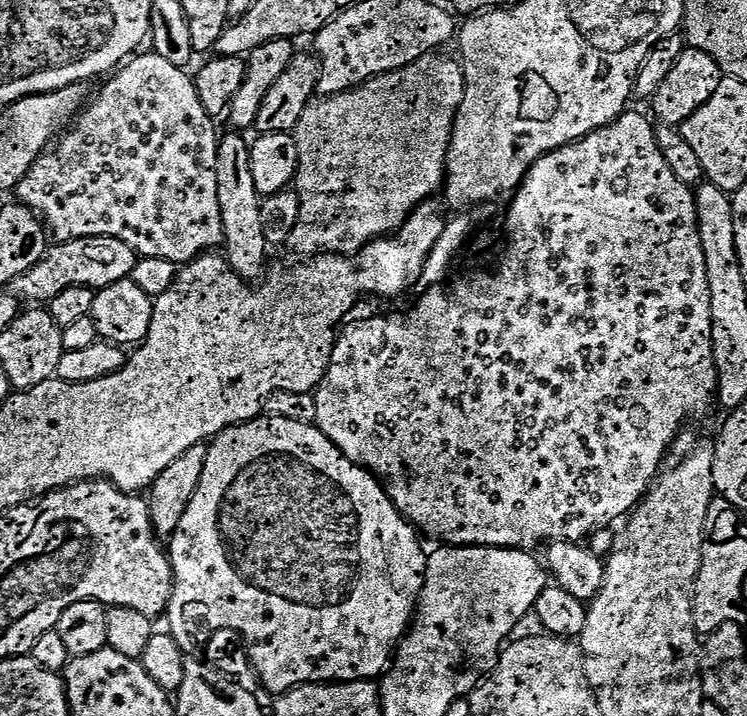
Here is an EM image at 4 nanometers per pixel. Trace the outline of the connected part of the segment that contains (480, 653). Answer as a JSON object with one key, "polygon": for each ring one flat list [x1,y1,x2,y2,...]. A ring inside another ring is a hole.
{"polygon":[[459,546,460,548,440,548,436,553,428,556,428,567,424,569,424,585,420,591,420,598,410,625,410,631,400,641,394,659,400,664,484,664,484,669,491,672,496,661,505,647,510,630,518,624,523,616,529,615,538,602,538,594,549,587,550,580,546,575,546,568,532,557,533,553,518,548,486,548,483,546]]}

